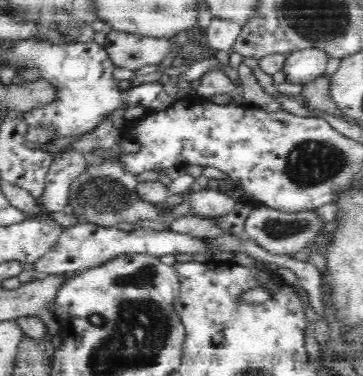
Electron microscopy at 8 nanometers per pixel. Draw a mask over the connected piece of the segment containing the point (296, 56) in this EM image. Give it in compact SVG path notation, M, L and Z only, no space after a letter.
M315 46L292 51L288 54L283 67L286 80L304 84L315 79L327 71L329 59L331 59L331 54L327 50Z

